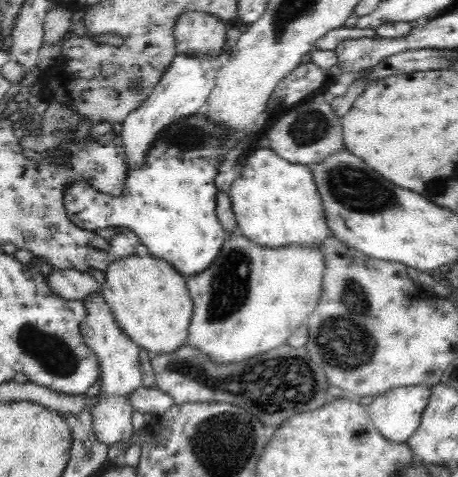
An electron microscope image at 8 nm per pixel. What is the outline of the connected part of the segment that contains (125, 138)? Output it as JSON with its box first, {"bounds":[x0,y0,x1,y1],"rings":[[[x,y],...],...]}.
{"bounds":[121,54,226,170],"rings":[[[176,54],[167,68],[167,72],[160,78],[146,100],[133,110],[122,122],[121,139],[126,151],[125,163],[127,170],[134,170],[144,164],[152,144],[160,136],[162,130],[176,124],[178,120],[197,114],[197,110],[205,104],[215,81],[217,70],[225,63],[226,57],[220,56],[215,60],[201,60],[200,58],[185,57]]]}

